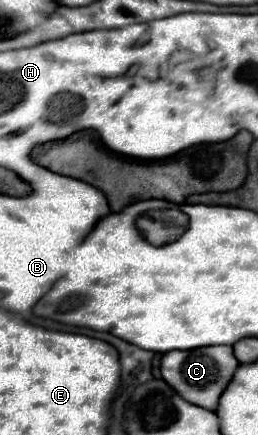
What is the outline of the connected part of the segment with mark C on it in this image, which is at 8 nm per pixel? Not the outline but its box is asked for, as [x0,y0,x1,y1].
[161,346,239,410]

